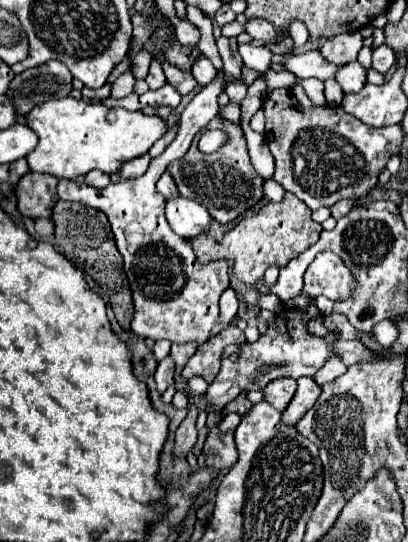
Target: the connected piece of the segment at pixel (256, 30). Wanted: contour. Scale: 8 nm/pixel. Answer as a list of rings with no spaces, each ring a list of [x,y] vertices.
[[[250,19],[246,23],[246,33],[250,33],[252,39],[260,43],[278,43],[278,31],[264,19]]]

